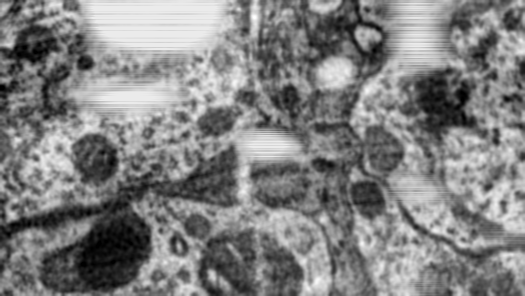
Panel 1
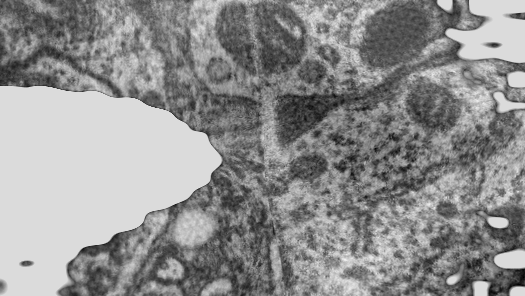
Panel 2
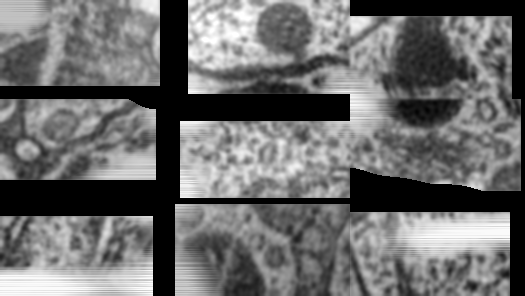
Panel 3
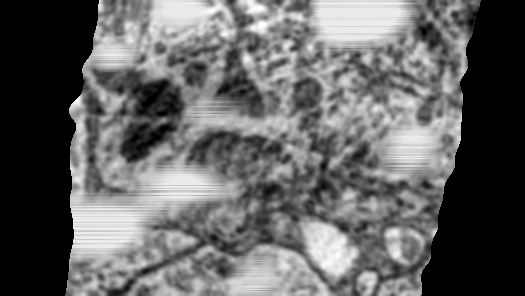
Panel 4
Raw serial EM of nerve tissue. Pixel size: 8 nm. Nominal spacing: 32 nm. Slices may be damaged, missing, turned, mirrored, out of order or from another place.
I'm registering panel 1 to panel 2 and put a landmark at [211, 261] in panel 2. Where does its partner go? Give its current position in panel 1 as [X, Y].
[322, 32]

